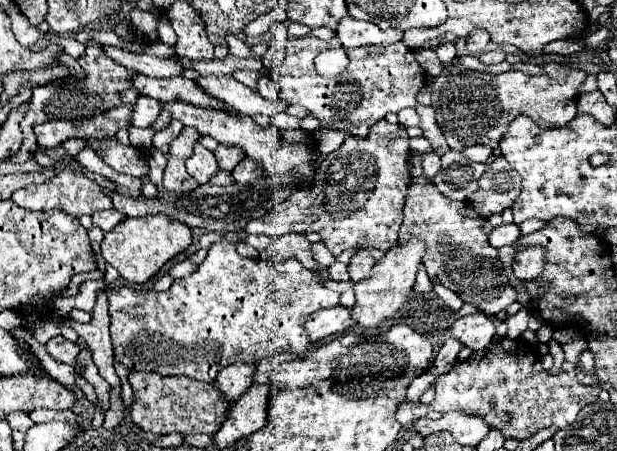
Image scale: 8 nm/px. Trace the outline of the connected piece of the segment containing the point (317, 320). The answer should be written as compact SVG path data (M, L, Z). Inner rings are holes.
M333 306L313 312L305 322L305 332L311 338L311 342L319 342L327 336L345 332L351 326L353 326L351 310L345 306Z

